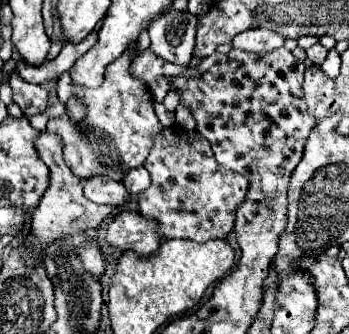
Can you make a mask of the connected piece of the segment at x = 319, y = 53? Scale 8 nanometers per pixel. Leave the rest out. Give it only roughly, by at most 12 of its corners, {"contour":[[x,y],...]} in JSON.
{"contour":[[321,43],[307,49],[313,63],[323,63],[327,49]]}

